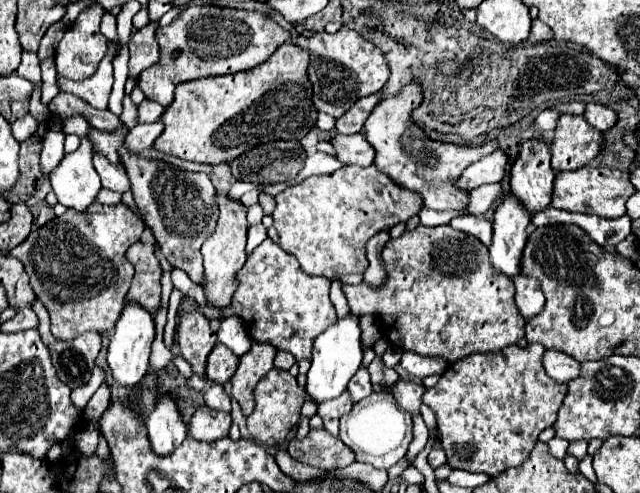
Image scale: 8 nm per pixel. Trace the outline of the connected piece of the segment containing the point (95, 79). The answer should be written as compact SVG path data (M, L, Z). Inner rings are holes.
M108 41L108 51L106 51L104 59L100 61L98 71L90 79L70 81L70 79L64 79L64 77L58 75L60 89L68 91L72 95L78 95L80 99L88 101L96 109L106 109L108 107L108 95L110 95L110 89L112 89L112 83L114 83L112 61L114 61L116 49L118 49L118 45L114 41Z

